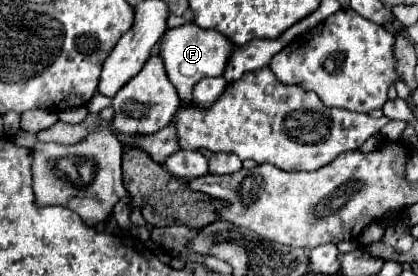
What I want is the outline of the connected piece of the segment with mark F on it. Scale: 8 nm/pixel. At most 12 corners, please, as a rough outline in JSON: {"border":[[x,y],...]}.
{"border":[[194,23],[168,29],[160,55],[180,95],[222,77],[234,45]]}

